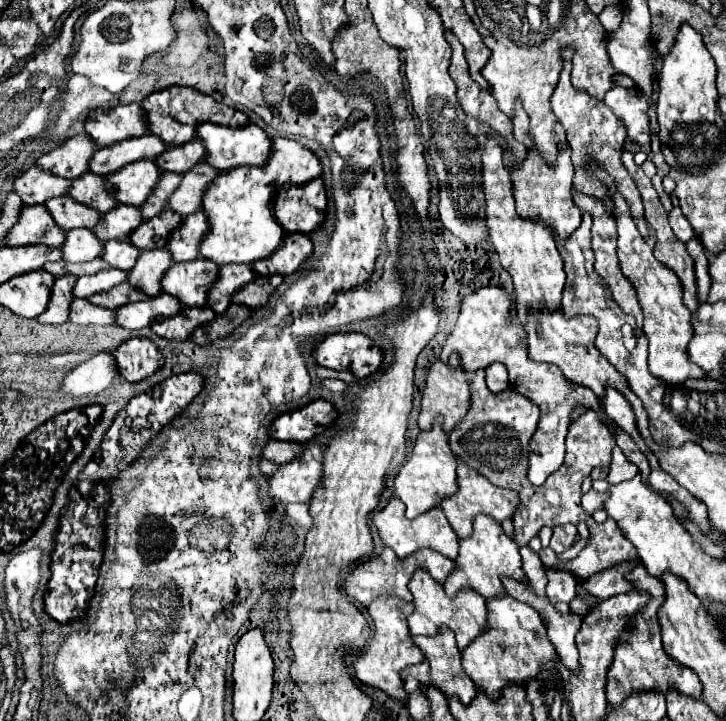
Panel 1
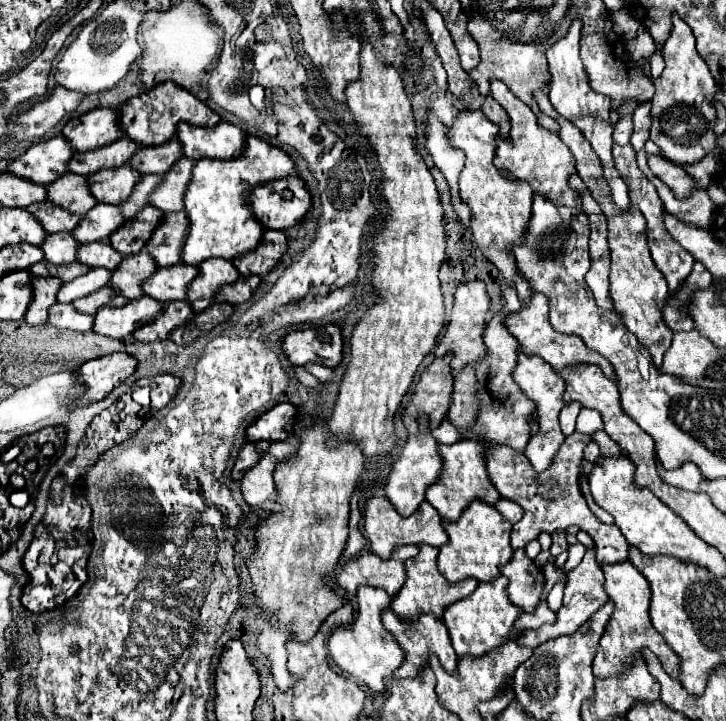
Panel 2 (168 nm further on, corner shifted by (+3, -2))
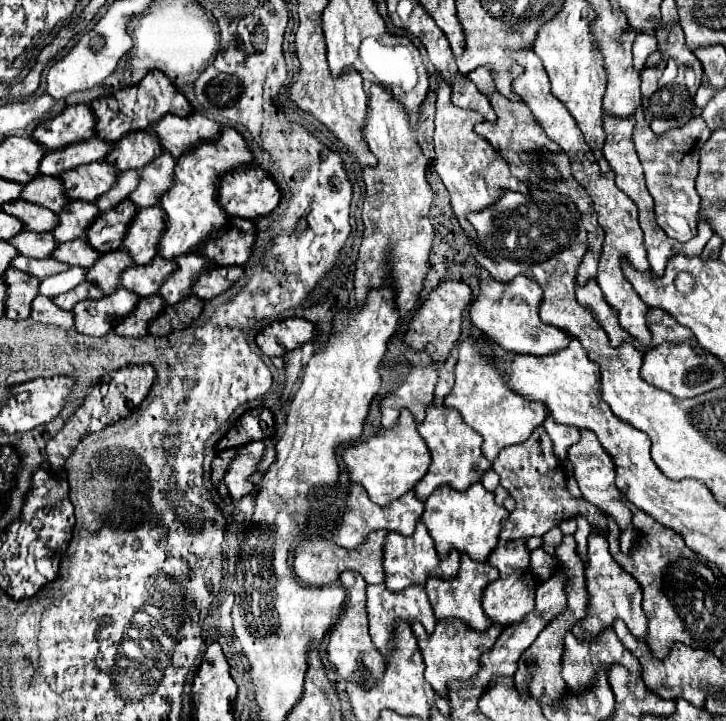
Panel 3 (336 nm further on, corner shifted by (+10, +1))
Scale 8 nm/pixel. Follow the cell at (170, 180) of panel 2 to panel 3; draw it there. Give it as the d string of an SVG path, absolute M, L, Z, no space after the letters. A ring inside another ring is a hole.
M162 152L160 158L156 158L146 168L140 170L140 184L130 194L130 200L138 208L146 208L146 206L158 204L160 196L166 190L170 190L170 186L172 186L174 168L176 168L176 158L170 156L168 152Z

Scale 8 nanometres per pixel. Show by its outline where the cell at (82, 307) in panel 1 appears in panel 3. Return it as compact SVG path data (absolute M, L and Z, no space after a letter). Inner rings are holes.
M38 296L32 302L32 314L30 314L30 318L38 320L42 324L54 324L54 326L60 326L60 328L72 328L74 326L72 312L58 308L52 302L52 298L46 298L46 296Z

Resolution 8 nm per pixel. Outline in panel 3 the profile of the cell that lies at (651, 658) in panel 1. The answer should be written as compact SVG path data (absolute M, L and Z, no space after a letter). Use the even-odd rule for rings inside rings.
M592 530L588 536L588 566L586 566L586 588L590 596L588 604L588 616L572 628L572 634L578 640L592 640L598 638L606 628L614 626L614 620L624 620L628 630L638 638L646 640L648 634L648 620L644 616L644 610L640 606L642 602L642 588L634 576L630 576L608 552L608 540L606 536Z

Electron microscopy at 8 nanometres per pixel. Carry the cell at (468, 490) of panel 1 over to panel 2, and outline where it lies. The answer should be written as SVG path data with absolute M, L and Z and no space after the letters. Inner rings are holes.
M459 441L453 445L439 445L439 455L443 459L443 471L437 477L437 481L427 489L427 501L439 511L443 519L459 519L463 509L475 499L485 499L493 505L501 497L487 475L487 465L483 459L485 445L481 441Z

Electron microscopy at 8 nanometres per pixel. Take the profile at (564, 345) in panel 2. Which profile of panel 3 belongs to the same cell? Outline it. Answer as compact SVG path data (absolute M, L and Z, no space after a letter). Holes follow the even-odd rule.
M482 268L480 270L480 294L470 306L470 318L478 330L482 330L496 344L500 344L502 348L508 348L510 352L546 356L546 354L554 354L554 352L566 348L570 344L570 340L574 340L574 336L554 328L554 326L544 324L538 316L534 316L534 314L538 314L538 308L532 308L532 304L542 304L542 288L536 282L528 280L526 276L516 276L512 282L500 284L488 274L488 270Z

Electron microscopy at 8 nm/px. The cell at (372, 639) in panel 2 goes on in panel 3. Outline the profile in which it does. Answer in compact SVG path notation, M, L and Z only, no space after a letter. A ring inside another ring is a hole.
M342 572L340 584L346 588L346 602L338 616L338 622L330 630L328 642L328 660L336 666L336 672L348 682L366 684L370 678L380 680L384 676L386 664L376 650L370 634L368 634L368 618L366 618L366 580L358 576L358 572Z

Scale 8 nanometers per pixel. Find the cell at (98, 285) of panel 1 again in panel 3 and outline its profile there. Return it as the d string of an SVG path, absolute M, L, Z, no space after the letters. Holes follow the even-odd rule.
M72 266L70 270L66 272L60 272L56 276L50 276L46 280L42 280L40 284L40 294L42 296L48 296L48 298L54 298L58 294L50 294L50 292L60 292L60 294L66 294L70 292L72 288L76 288L78 284L82 284L86 280L86 270L84 268L78 268L78 266Z

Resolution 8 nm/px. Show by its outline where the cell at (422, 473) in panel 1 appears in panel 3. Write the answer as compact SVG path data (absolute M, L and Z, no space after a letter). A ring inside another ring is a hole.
M402 410L398 426L390 430L380 430L380 434L376 434L368 442L358 442L354 446L348 446L342 458L350 472L352 482L362 484L370 500L374 500L380 506L390 506L394 500L398 500L398 496L412 490L430 466L428 446L418 434L410 410Z

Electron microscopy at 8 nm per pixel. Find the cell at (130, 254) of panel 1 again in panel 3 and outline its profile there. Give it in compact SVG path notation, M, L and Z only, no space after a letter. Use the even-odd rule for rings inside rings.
M86 238L62 242L62 244L58 244L58 248L52 254L52 258L56 258L56 260L66 262L70 266L80 266L80 268L94 266L98 256L100 256L100 252L90 248L90 242Z

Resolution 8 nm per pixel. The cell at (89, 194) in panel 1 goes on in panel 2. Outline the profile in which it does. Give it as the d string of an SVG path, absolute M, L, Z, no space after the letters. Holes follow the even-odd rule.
M73 173L61 175L61 179L55 179L45 189L47 189L47 199L53 205L59 205L75 215L85 215L85 211L89 211L89 207L97 203L89 195L87 179L81 175L73 175Z

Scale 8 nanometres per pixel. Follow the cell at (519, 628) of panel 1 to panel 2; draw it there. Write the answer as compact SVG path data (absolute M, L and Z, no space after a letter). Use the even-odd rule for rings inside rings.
M499 575L493 581L479 583L479 587L467 599L455 601L453 605L449 605L443 611L443 623L449 631L453 649L459 657L463 657L463 655L479 657L479 655L485 655L493 647L499 647L501 643L507 641L507 635L513 629L515 619L521 615L521 609L511 605L505 595L507 583L509 583L507 577L503 577L503 575Z

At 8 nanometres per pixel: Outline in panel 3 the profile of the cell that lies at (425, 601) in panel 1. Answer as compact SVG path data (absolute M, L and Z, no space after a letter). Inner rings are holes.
M418 522L416 532L412 536L400 536L396 532L390 532L386 536L386 546L384 546L384 570L386 570L386 588L390 592L402 592L402 588L410 584L426 584L430 576L440 576L442 580L452 580L458 576L460 568L460 554L456 550L450 552L446 560L440 560L434 550L434 540L430 538L426 526Z

